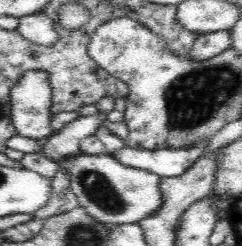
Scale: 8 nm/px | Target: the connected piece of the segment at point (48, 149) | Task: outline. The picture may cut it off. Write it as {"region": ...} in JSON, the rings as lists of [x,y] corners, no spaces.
{"region":[[[97,112],[93,116],[79,117],[69,122],[69,124],[65,124],[60,130],[53,132],[51,136],[47,137],[45,141],[39,142],[40,146],[42,146],[40,153],[54,161],[57,161],[63,156],[77,154],[80,151],[79,146],[81,146],[81,140],[87,138],[87,136],[96,134],[97,129],[102,126],[107,119],[107,113]]]}

